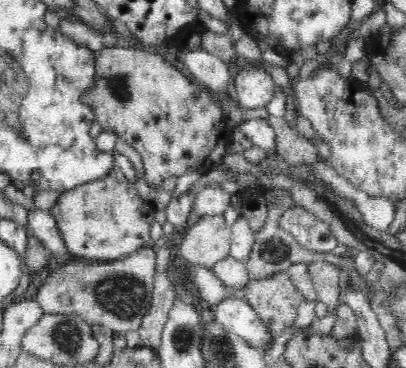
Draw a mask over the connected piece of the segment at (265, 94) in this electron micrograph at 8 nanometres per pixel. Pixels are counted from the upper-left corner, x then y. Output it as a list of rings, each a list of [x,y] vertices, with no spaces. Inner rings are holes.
[[[247,65],[237,72],[234,79],[235,96],[242,110],[259,110],[261,112],[273,99],[275,83],[271,75],[263,69]]]

